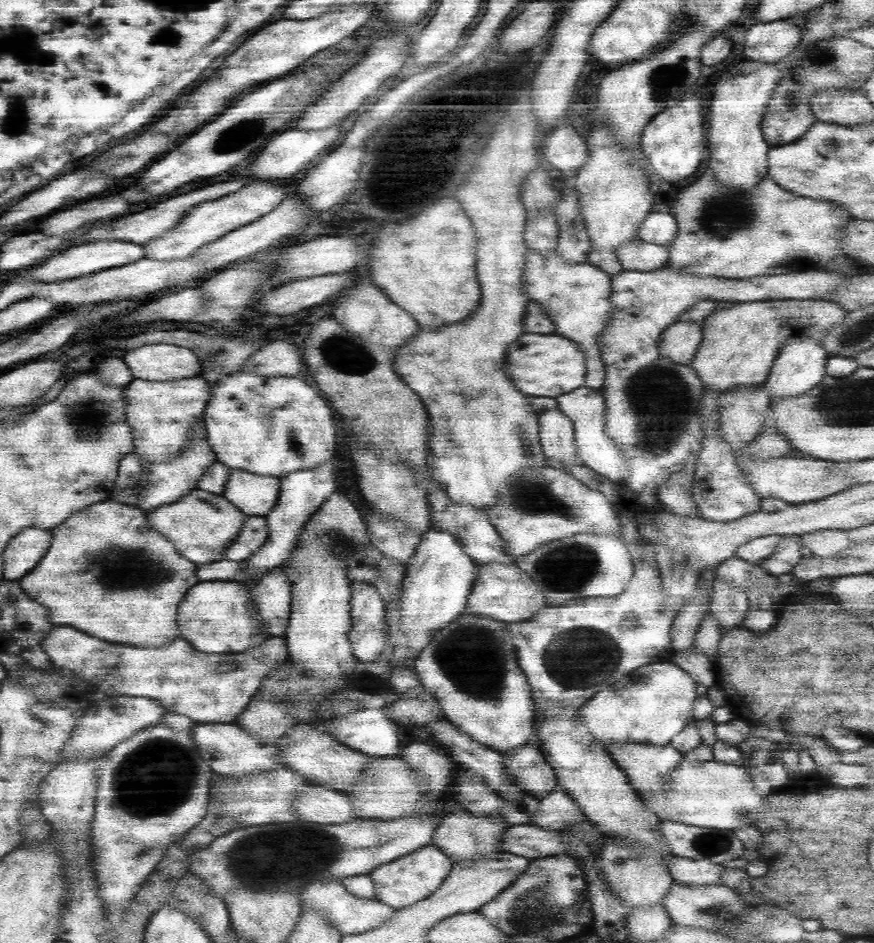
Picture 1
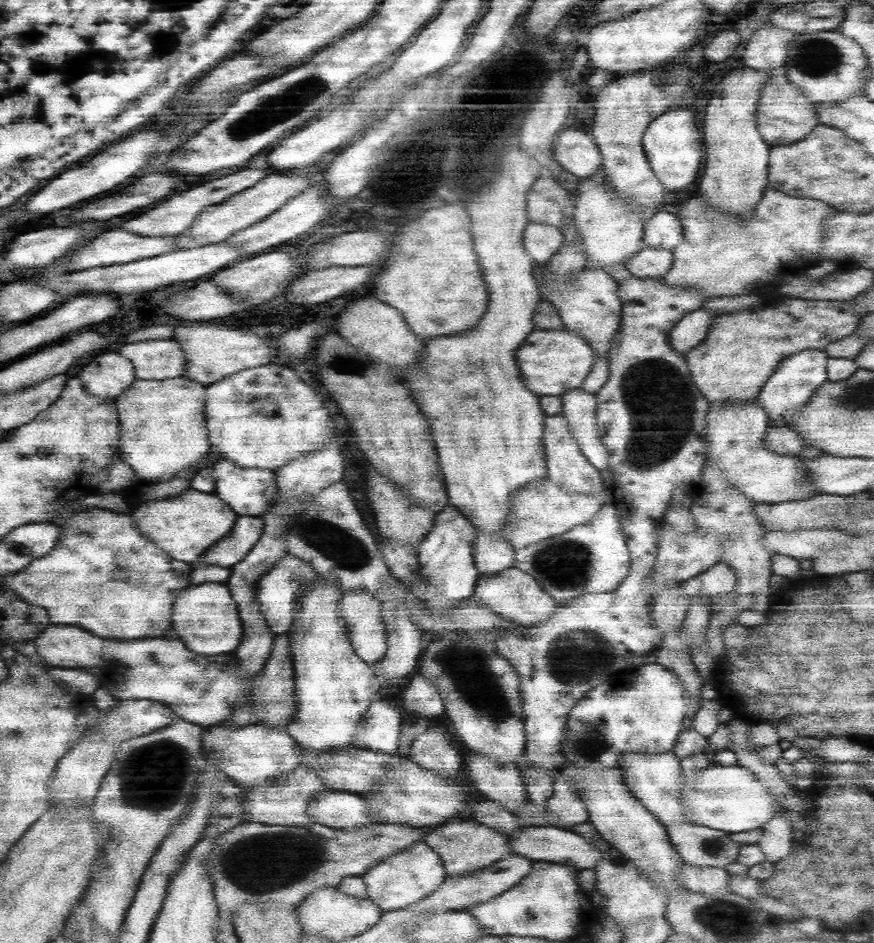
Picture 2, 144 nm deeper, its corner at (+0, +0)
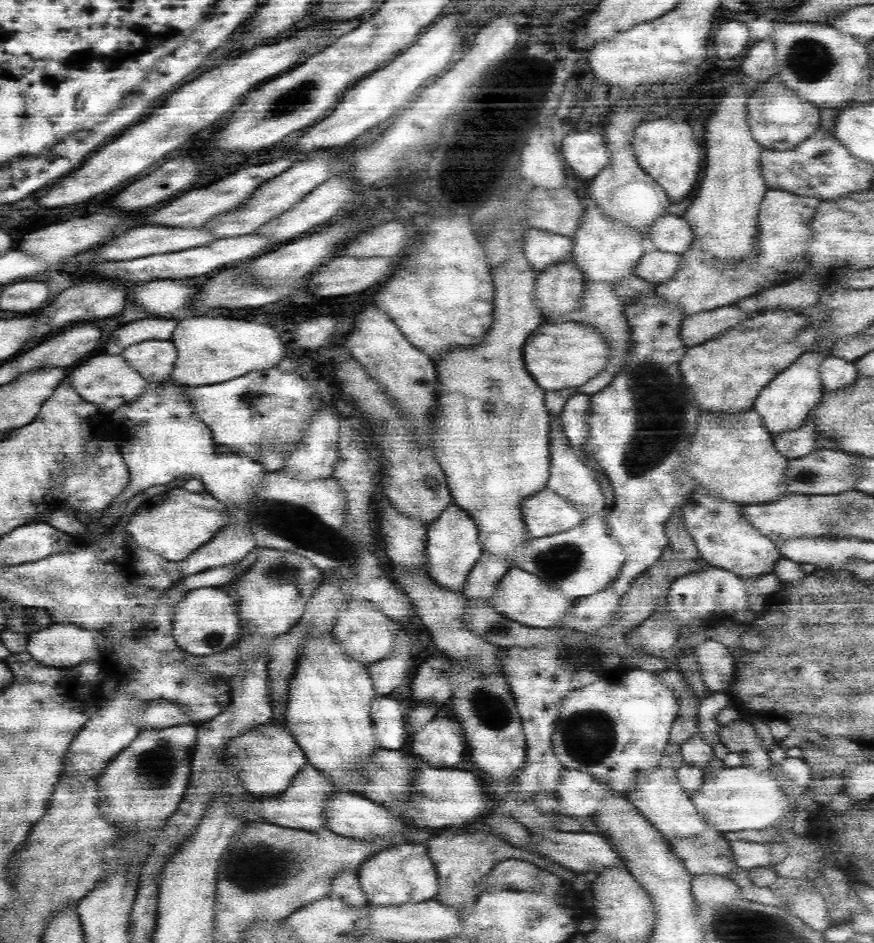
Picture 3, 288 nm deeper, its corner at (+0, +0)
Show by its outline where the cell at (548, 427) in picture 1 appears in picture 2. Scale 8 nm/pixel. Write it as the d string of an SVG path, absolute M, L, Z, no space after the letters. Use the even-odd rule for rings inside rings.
M548 416L546 428L544 428L544 448L548 458L548 478L554 484L560 484L568 492L584 492L584 494L600 494L602 492L602 480L600 470L588 462L588 458L582 454L580 446L570 434L570 426L564 416Z

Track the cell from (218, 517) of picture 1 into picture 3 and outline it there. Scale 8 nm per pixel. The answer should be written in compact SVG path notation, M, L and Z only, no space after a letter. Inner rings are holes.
M170 490L164 502L160 502L156 508L138 508L134 512L132 520L126 524L126 534L144 550L156 552L166 560L184 560L192 550L198 546L210 542L224 526L228 506L214 496L202 492L186 492L186 490ZM226 516L226 518L224 518Z

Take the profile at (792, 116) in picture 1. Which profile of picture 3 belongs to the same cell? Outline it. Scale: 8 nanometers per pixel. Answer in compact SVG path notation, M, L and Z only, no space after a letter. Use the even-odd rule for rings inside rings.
M772 78L754 92L752 100L748 100L748 126L752 138L766 150L792 150L794 146L808 140L812 132L816 132L816 126L820 126L820 114L816 110L818 104L800 100L800 96L796 96L796 92L788 88L788 84Z

